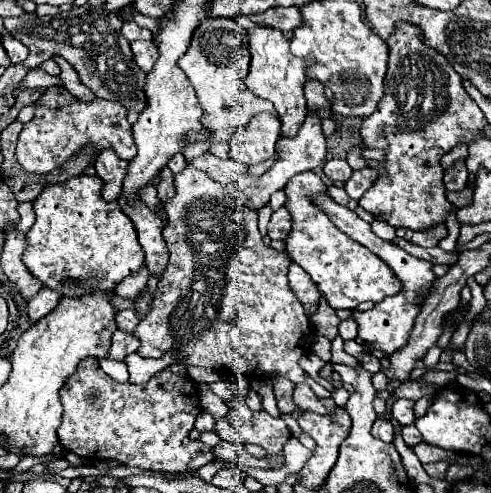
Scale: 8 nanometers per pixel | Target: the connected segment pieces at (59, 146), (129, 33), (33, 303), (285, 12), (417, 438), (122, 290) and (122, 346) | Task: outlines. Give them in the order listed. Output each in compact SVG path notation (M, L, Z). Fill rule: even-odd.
M93 98L91 102L75 100L59 110L49 110L47 106L35 106L35 116L31 122L23 124L23 130L17 140L17 160L27 172L47 174L69 158L75 158L83 152L87 144L93 146L93 158L101 150L111 148L123 160L133 160L137 146L133 142L131 124L127 122L127 110L119 102L109 102L103 98Z
M125 22L123 24L123 36L129 42L135 42L135 40L153 40L153 32L145 30L145 28L139 28L135 22Z
M43 288L35 298L29 300L27 304L27 314L29 314L29 324L35 324L37 320L45 318L47 312L51 312L51 308L55 308L59 302L59 294L55 294L49 288Z
M289 6L289 8L271 8L263 14L247 16L247 22L249 24L265 24L265 26L289 32L289 30L295 30L303 24L303 16L301 16L299 8Z
M413 424L401 426L401 436L403 436L403 440L405 440L407 446L415 446L415 444L421 442L421 434L419 434L419 430Z
M143 268L141 272L127 276L119 286L115 286L115 294L123 296L123 298L139 298L147 280L149 280L149 274L147 274L147 268Z
M115 330L113 338L111 338L111 346L109 346L107 358L111 358L111 360L125 360L125 356L137 352L137 348L139 348L139 340L137 338L133 338L129 332Z

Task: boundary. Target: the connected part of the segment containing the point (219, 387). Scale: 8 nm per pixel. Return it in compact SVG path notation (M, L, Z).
M239 377L234 383L227 382L227 380L219 380L219 382L209 384L209 388L211 388L213 394L217 394L217 396L227 404L225 420L227 420L233 428L237 428L241 444L251 442L251 444L257 444L257 446L265 448L269 466L271 466L271 468L277 468L277 466L279 466L277 454L281 452L283 444L285 444L287 438L291 436L291 432L289 432L289 428L285 426L285 422L283 422L281 418L273 418L273 416L267 414L265 410L261 410L261 412L253 412L253 410L247 406L247 402L245 402L245 394L247 394L247 392L245 392L245 390L250 390L251 387L249 380L245 377Z

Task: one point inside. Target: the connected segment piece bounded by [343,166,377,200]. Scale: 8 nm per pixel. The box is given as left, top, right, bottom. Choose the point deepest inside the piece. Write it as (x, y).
(361, 180)

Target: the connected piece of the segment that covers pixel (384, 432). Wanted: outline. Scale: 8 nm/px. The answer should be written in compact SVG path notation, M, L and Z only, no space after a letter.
M377 418L377 420L373 422L373 430L371 430L371 434L373 434L375 438L383 440L383 442L391 442L395 430L393 430L393 424L391 424L389 420L381 420L381 418Z

